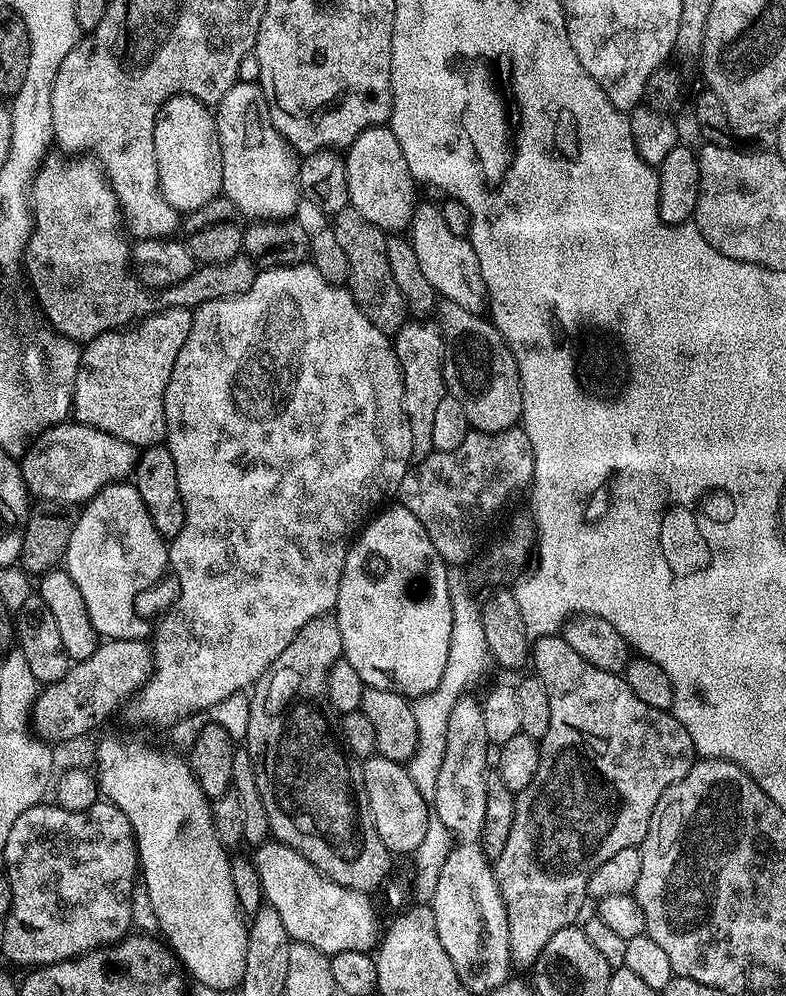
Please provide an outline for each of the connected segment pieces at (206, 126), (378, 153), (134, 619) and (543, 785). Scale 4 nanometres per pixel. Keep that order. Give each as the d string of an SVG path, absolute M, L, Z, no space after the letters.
M171 96L160 108L160 117L154 126L154 146L158 162L160 193L181 214L187 214L206 206L206 202L217 199L222 192L222 154L216 129L216 117L209 105L193 96Z
M391 127L368 128L346 149L346 178L348 179L348 202L351 207L386 234L400 234L412 223L416 213L418 181L406 166L406 154L398 146Z
M121 482L103 488L79 512L72 525L64 564L70 578L74 578L78 585L78 590L82 590L82 598L86 602L86 610L90 610L90 622L94 622L94 630L104 638L144 640L149 635L150 624L148 628L147 622L136 613L136 595L146 591L151 584L158 583L164 572L166 576L170 568L168 544L158 534L158 530L154 530L150 510L146 510L146 502L142 502L142 494L138 494L135 483Z
M553 634L550 636L535 637L534 643L530 648L530 664L534 669L534 675L542 682L542 686L546 686L546 698L550 698L550 730L546 730L546 734L540 739L540 761L538 762L538 770L534 770L534 778L530 778L530 786L526 786L522 791L515 793L516 805L514 806L514 826L510 826L510 838L506 838L506 846L502 849L502 854L494 861L494 871L496 881L498 882L498 890L502 894L502 902L506 906L506 918L510 926L510 958L512 959L513 969L519 968L531 969L535 965L536 959L542 954L542 950L546 950L546 942L550 942L550 938L554 938L554 934L558 934L558 930L573 927L577 923L576 915L584 908L584 900L589 899L588 883L594 874L594 870L598 870L598 866L602 866L604 862L614 858L614 854L618 854L618 850L626 850L627 848L635 848L646 838L646 830L650 826L650 818L654 814L654 806L658 806L658 798L662 798L662 794L666 790L670 790L670 786L674 786L674 782L678 782L682 778L686 778L686 774L692 769L698 757L694 750L694 742L690 742L690 734L686 734L686 726L682 726L682 722L678 722L678 718L673 716L671 711L655 708L654 706L646 706L646 702L634 694L634 690L630 690L630 686L626 686L623 675L607 672L606 670L598 670L598 666L590 666L590 662L586 662L586 658L582 658L582 654L578 654L571 648L570 642L564 640L563 635Z

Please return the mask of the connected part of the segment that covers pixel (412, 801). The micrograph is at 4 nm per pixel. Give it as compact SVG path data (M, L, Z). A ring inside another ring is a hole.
M373 754L361 763L360 769L366 786L366 798L370 802L370 814L374 818L374 830L378 830L378 838L382 838L389 853L408 852L408 854L414 854L418 850L418 845L422 843L422 838L426 838L430 819L430 804L425 793L420 792L418 786L414 786L407 767L401 761Z

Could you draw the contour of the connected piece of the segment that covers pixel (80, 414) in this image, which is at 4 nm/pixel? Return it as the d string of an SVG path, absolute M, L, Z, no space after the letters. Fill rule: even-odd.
M160 308L135 321L131 326L114 332L103 332L102 335L87 341L80 354L72 398L71 415L75 423L85 424L103 432L122 434L124 440L138 450L164 444L168 434L164 409L166 386L170 382L174 362L178 359L178 350L182 350L182 342L186 342L190 334L192 314L191 308Z

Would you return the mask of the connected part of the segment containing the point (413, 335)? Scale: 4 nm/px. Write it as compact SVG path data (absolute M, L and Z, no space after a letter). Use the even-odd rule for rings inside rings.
M412 318L394 333L396 358L400 361L400 373L404 379L402 402L406 410L406 418L410 422L412 435L412 458L419 462L425 460L432 451L434 438L434 414L437 413L438 402L446 394L444 386L444 339L440 333L439 323L425 322L420 318Z

